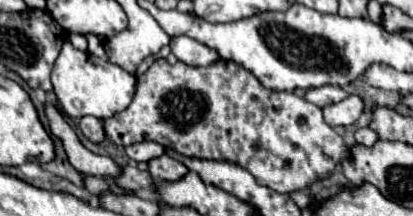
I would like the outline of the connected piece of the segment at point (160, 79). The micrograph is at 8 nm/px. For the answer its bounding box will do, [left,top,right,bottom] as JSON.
[104,59,352,193]

